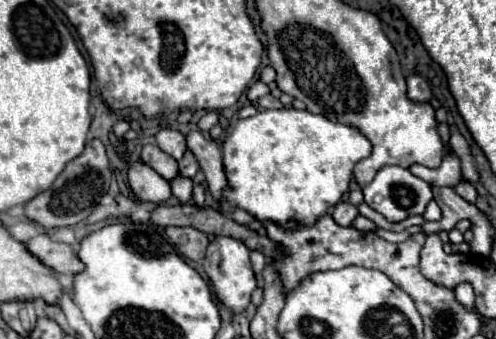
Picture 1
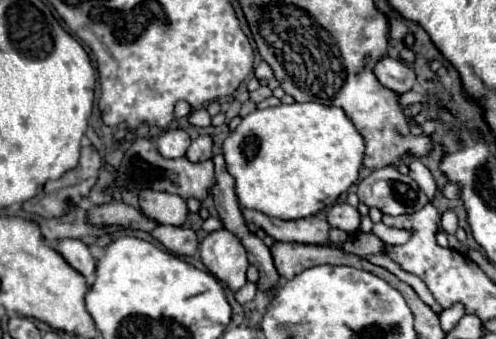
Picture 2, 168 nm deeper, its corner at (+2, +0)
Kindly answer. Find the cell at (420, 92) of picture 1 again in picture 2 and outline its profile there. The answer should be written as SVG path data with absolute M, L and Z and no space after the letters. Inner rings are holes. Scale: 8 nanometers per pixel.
M390 56L382 58L378 62L378 66L374 68L374 72L378 74L378 80L382 82L382 86L386 86L398 94L410 92L416 82L416 72L412 68L408 68L404 62L394 60Z

